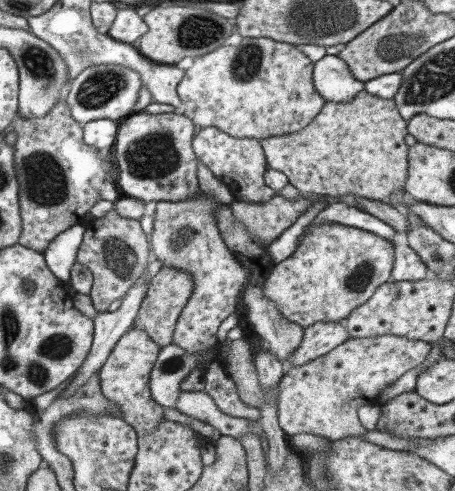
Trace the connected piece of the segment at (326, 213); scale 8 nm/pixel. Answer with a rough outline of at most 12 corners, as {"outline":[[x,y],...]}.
{"outline":[[332,201],[308,226],[336,222],[390,240],[386,222],[358,207]]}

